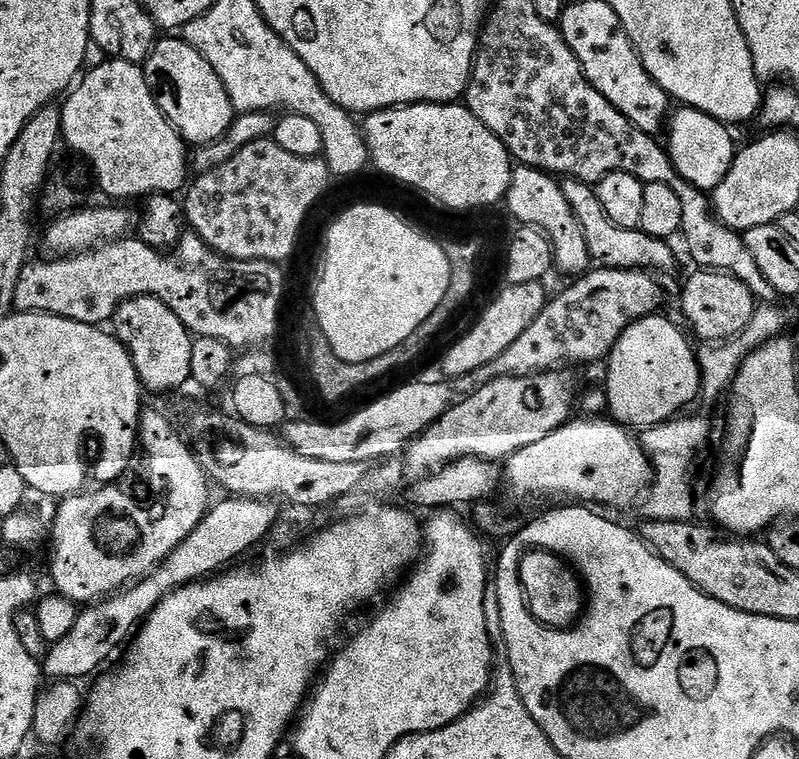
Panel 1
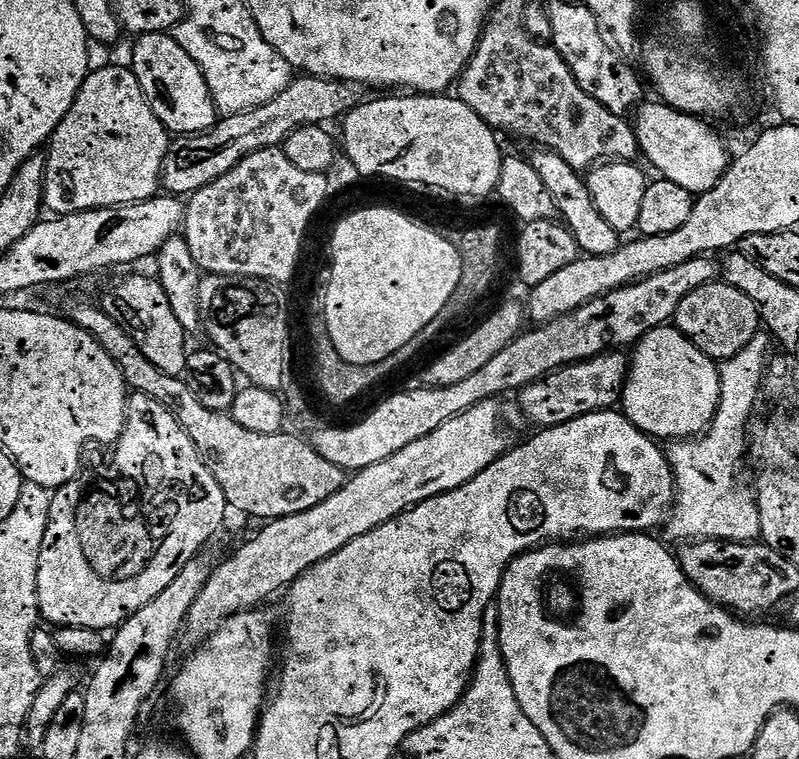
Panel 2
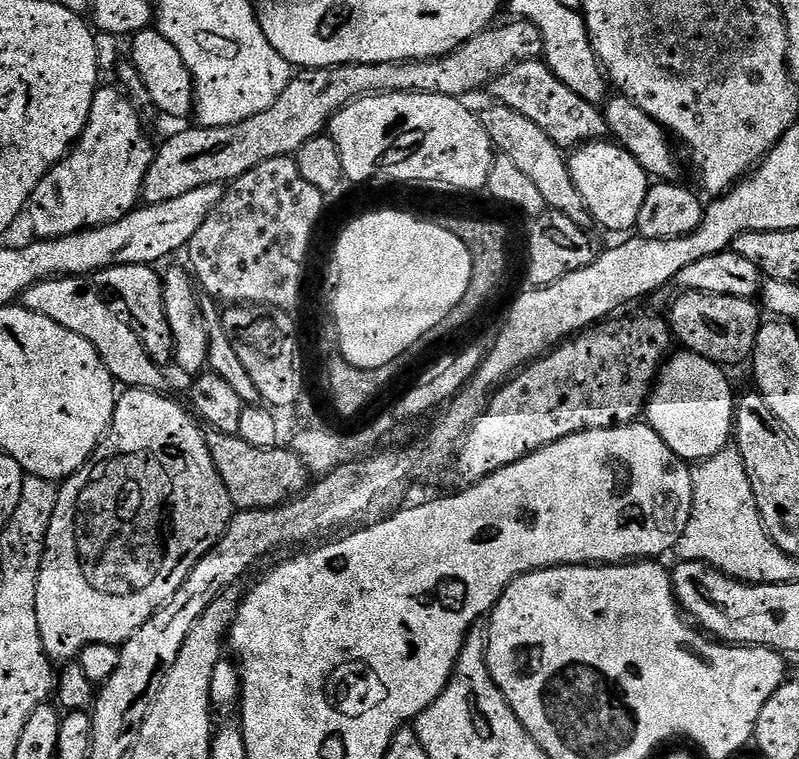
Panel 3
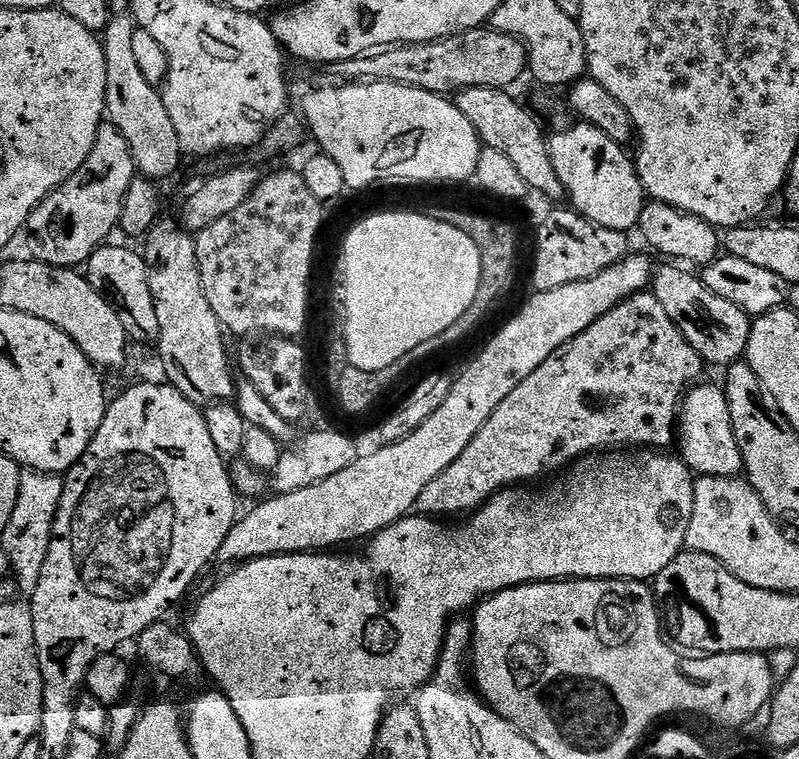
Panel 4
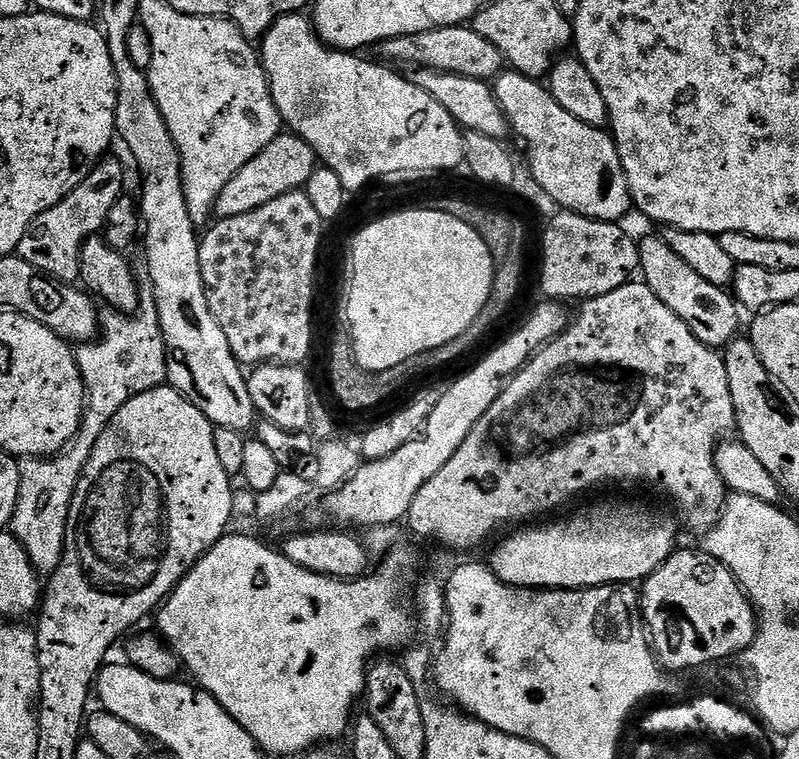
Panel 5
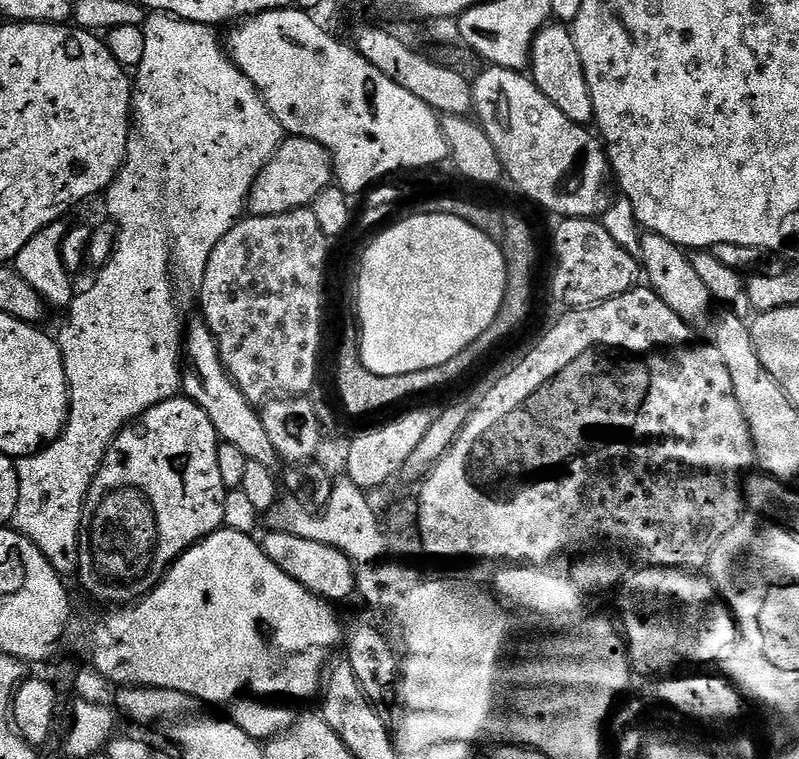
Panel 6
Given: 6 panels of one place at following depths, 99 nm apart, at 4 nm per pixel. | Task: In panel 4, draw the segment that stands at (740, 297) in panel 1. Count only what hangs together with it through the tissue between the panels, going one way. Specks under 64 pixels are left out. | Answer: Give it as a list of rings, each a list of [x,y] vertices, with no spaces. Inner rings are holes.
[[[668,266],[672,268],[655,269],[650,291],[652,295],[662,302],[666,314],[670,314],[670,322],[682,330],[686,342],[698,350],[698,354],[704,359],[705,365],[721,364],[727,366],[735,364],[748,351],[750,342],[750,330],[753,317],[743,312],[734,302],[726,302],[726,298],[718,298],[714,290],[705,286],[699,275],[691,276],[683,272],[683,267]]]

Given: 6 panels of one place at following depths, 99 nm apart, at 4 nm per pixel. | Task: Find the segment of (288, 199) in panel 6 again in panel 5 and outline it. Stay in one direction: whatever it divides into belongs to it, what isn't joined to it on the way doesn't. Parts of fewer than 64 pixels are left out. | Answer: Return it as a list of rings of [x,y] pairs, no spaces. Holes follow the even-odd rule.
[[[281,134],[262,150],[234,178],[226,184],[226,190],[216,200],[215,215],[220,218],[234,218],[238,214],[250,214],[274,198],[282,198],[287,192],[301,191],[307,185],[310,174],[318,167],[318,157],[314,149],[301,136],[295,134]]]

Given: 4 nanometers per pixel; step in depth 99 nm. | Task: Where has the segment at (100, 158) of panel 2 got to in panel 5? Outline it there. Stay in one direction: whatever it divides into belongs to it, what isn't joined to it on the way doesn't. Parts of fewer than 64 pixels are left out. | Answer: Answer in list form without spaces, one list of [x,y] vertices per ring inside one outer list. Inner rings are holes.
[[[101,159],[85,178],[63,200],[41,216],[26,230],[18,249],[20,259],[43,274],[62,284],[75,285],[80,278],[80,247],[92,236],[97,235],[108,222],[110,210],[120,196],[125,195],[124,168],[116,160]]]

